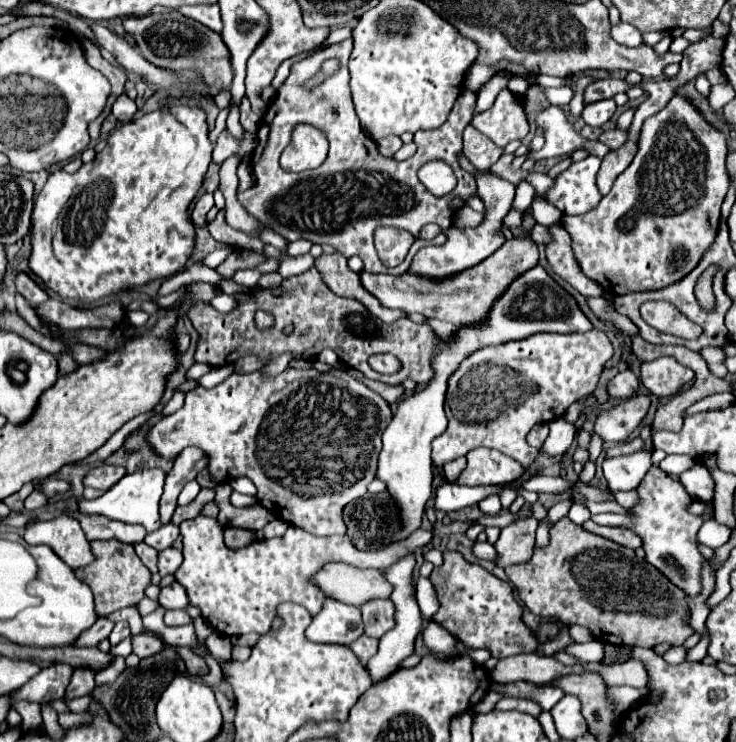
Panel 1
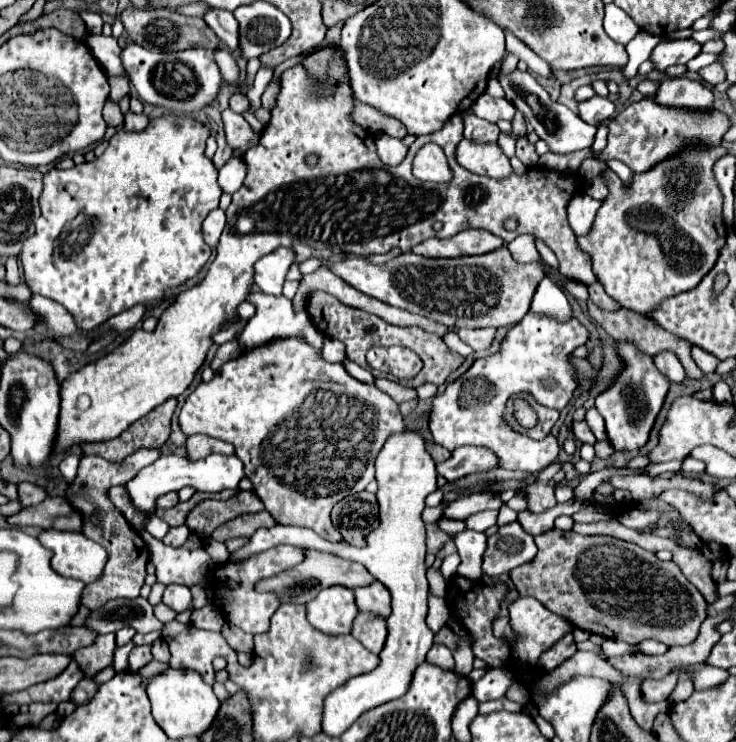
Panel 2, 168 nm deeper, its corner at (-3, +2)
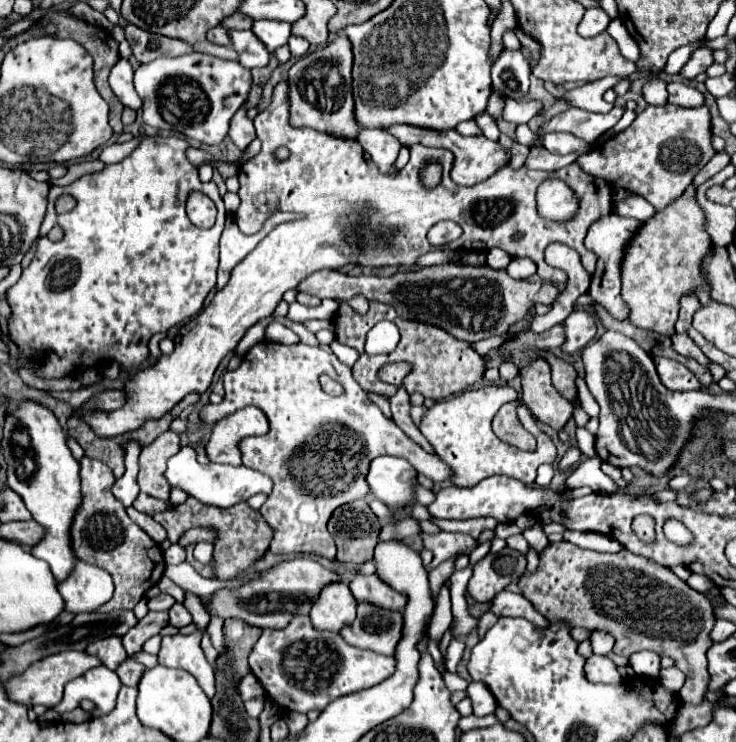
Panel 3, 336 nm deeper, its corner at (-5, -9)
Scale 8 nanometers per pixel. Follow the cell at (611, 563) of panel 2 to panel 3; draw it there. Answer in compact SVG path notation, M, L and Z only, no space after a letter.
M560 541L560 543L550 543L540 551L540 565L536 573L522 575L518 587L522 595L534 605L534 609L542 613L550 623L560 621L590 631L610 631L612 637L616 639L616 655L628 657L636 651L650 649L660 657L674 659L674 665L682 673L686 673L686 683L680 689L682 701L694 705L702 703L708 685L706 651L712 647L708 633L716 619L708 599L702 593L688 587L668 567L662 567L652 559L642 559L640 555L632 555L626 549L622 549L620 553L600 553L600 551L582 549L568 541Z

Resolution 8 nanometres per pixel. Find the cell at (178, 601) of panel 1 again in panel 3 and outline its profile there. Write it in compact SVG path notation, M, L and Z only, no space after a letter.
M174 603L168 613L170 613L170 625L174 625L174 627L184 627L184 625L192 623L192 615L184 607L184 603Z

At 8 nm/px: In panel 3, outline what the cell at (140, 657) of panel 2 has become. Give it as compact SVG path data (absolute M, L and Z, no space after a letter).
M126 659L124 663L118 665L116 675L120 677L120 681L122 681L124 685L128 685L128 687L138 687L144 671L146 671L146 667L144 667L142 663L136 663L136 661L132 661L132 659Z

